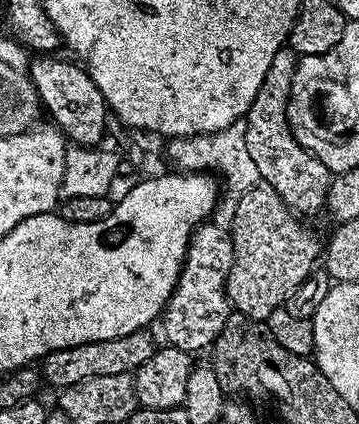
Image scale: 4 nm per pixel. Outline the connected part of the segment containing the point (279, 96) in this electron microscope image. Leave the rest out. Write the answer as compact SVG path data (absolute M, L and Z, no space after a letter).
M288 47L280 49L275 59L271 59L271 67L267 67L263 87L259 87L259 95L243 120L246 123L248 154L259 167L261 181L275 187L275 191L290 209L306 215L305 213L317 213L320 209L326 208L331 174L327 166L319 163L315 155L308 153L297 142L289 126L287 103L291 95L291 83L295 79L298 60L297 53L293 49Z

